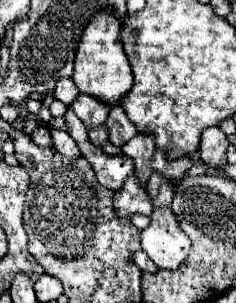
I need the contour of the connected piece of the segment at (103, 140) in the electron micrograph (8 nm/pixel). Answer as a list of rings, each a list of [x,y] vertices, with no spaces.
[[[101,125],[101,127],[97,127],[97,129],[91,129],[91,131],[89,131],[89,139],[91,139],[91,143],[95,143],[95,147],[101,149],[103,145],[109,143],[109,139],[107,139],[107,127]]]

